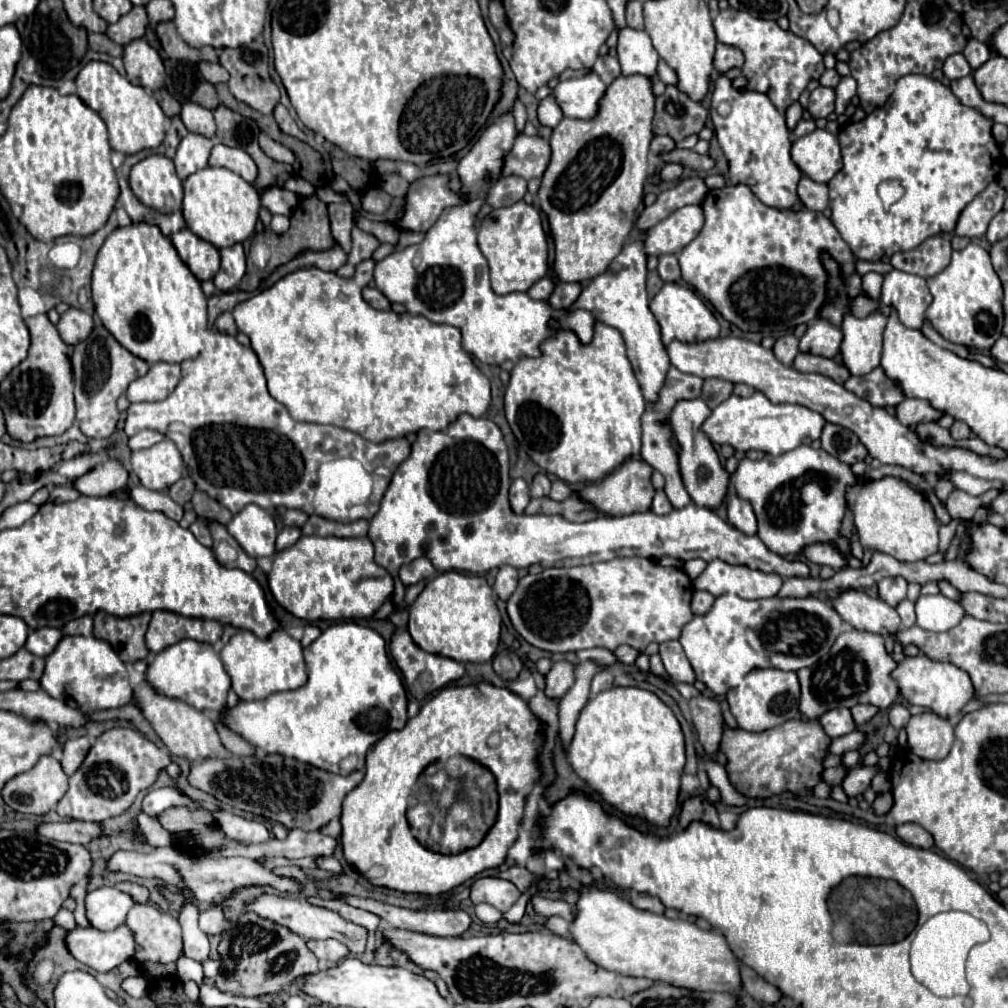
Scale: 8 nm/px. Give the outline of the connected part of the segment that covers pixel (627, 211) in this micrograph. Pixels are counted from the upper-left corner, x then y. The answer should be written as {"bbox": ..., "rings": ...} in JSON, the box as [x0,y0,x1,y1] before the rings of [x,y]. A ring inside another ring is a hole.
{"bbox":[538,75,654,281],"rings":[[[620,75],[600,101],[596,119],[568,119],[564,117],[558,127],[552,129],[550,145],[552,159],[542,177],[538,191],[540,207],[548,215],[548,223],[554,237],[554,271],[560,281],[584,281],[594,279],[608,271],[612,259],[622,251],[626,237],[636,221],[636,207],[644,197],[644,183],[648,179],[648,149],[652,141],[652,117],[654,117],[654,93],[652,81],[642,75]]]}

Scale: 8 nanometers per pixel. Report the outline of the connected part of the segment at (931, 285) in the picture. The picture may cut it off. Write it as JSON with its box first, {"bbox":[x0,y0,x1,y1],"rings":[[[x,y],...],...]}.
{"bbox":[926,243,1002,349],"rings":[[[970,243],[960,251],[952,251],[950,265],[928,279],[928,289],[934,301],[926,309],[926,319],[950,343],[972,349],[990,349],[1002,335],[1002,283],[992,269],[988,251],[980,245]]]}

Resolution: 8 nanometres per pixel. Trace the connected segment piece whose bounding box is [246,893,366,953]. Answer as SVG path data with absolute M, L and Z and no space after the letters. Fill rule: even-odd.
M262 893L260 897L256 897L252 903L246 905L248 911L254 911L256 915L276 921L278 925L284 925L286 929L290 929L292 933L304 937L304 939L338 939L342 941L352 953L364 953L364 945L366 945L366 929L360 925L354 925L350 921L346 921L344 917L340 917L338 913L324 909L324 907L316 907L306 903L304 899L288 899L282 895L268 895Z

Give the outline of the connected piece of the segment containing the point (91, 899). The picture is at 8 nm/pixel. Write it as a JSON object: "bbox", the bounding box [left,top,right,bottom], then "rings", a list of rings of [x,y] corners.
{"bbox":[86,887,132,931],"rings":[[[100,887],[86,895],[86,915],[98,931],[112,931],[124,925],[132,905],[132,897],[114,887]]]}

